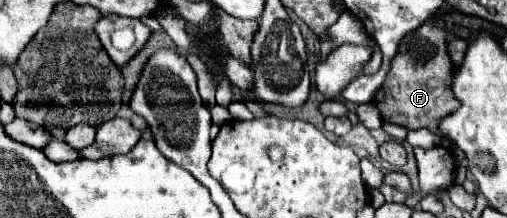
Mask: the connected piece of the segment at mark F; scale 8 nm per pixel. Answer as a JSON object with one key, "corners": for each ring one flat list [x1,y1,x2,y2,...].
{"corners":[[425,22,421,24,421,28,415,28,413,32,403,36,397,48,397,56,393,58,393,64,389,68,389,76,385,76,385,84,377,90,375,106,383,122,401,124,409,130,427,128,439,134,437,122,459,106,451,92,451,80,453,64,449,62,445,36,439,28]]}

